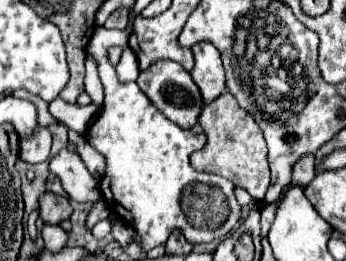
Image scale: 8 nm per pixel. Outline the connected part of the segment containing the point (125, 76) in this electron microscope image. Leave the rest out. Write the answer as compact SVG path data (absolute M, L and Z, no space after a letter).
M126 50L116 66L120 78L126 82L126 80L136 80L138 74L140 74L140 68L138 68L138 58L134 56L132 50Z

